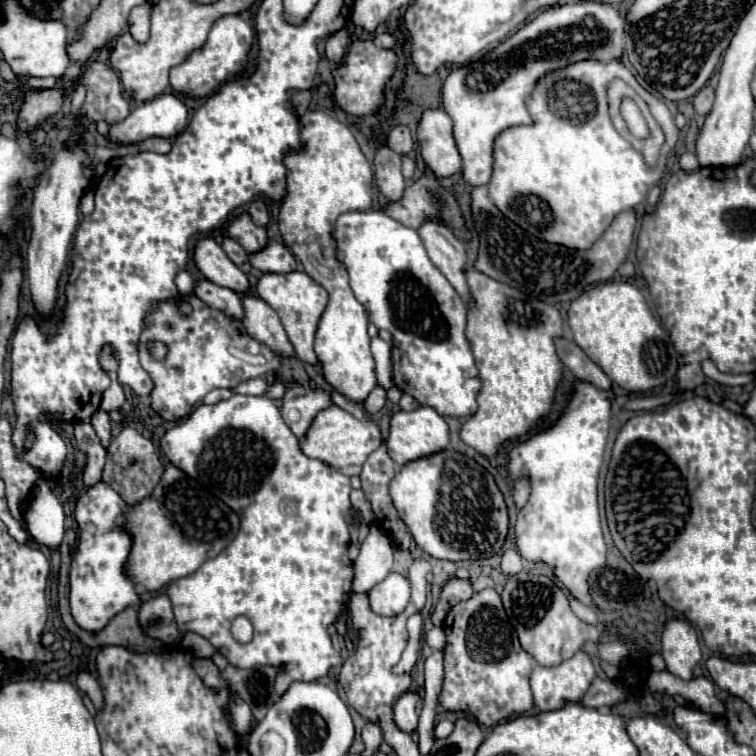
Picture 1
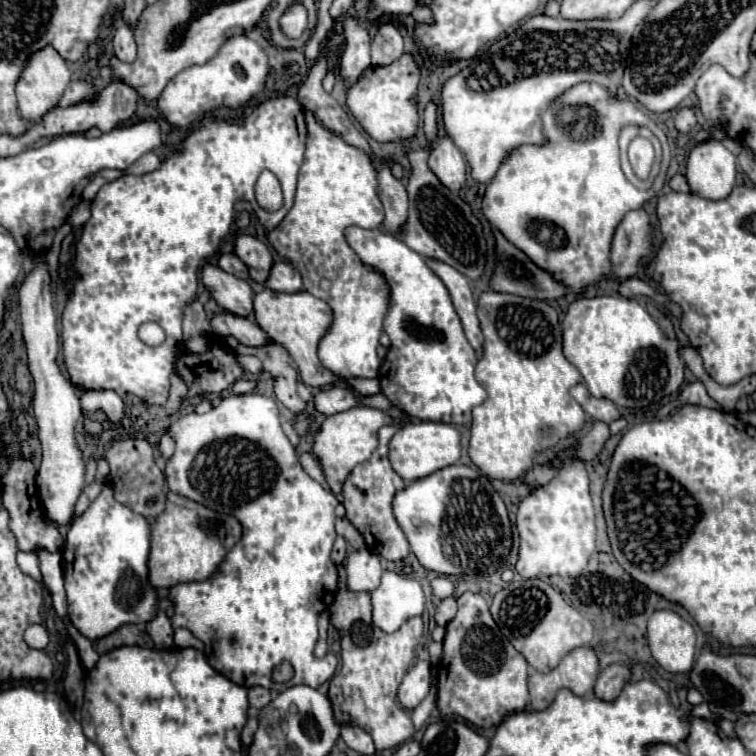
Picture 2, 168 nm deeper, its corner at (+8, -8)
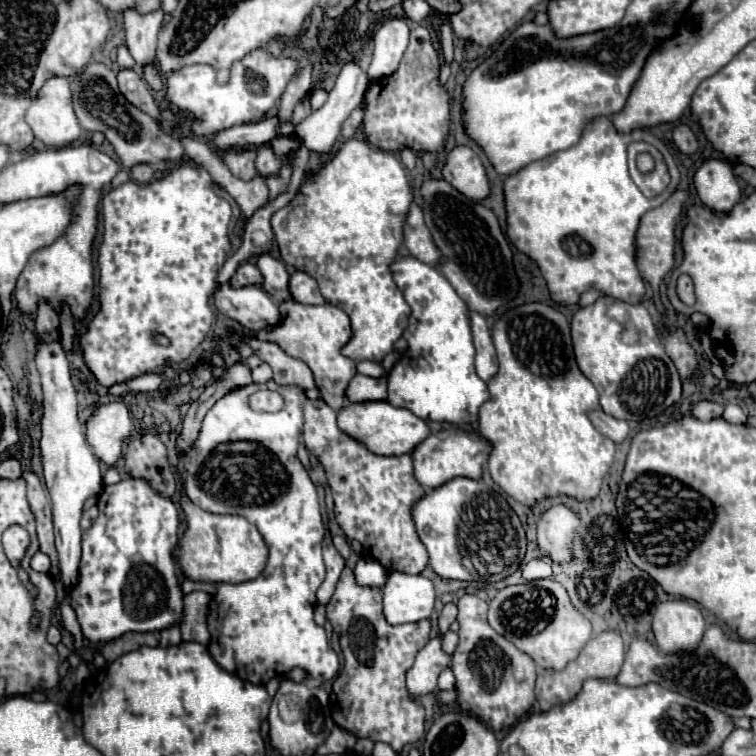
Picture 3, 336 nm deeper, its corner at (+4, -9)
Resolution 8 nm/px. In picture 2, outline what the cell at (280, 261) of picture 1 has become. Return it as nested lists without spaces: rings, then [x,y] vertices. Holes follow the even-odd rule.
[[[286,261],[274,263],[266,287],[280,293],[300,293],[302,291],[302,277],[300,273]]]

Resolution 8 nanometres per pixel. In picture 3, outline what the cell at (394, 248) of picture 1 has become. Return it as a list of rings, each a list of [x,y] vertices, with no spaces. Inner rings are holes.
[[[398,256],[400,260],[394,260],[390,264],[392,276],[396,286],[402,290],[404,300],[412,308],[410,322],[404,330],[404,338],[408,342],[408,350],[400,362],[394,364],[394,368],[388,374],[388,402],[392,406],[400,406],[410,410],[422,420],[432,422],[448,422],[448,424],[474,424],[478,420],[480,406],[490,398],[486,382],[478,378],[474,370],[474,344],[470,334],[470,320],[464,300],[456,294],[456,290],[446,282],[446,278],[430,264],[420,262],[414,256]]]

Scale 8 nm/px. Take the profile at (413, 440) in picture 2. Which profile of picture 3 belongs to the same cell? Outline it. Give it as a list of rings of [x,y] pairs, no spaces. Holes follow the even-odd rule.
[[[448,428],[440,432],[432,432],[424,442],[420,442],[412,450],[412,462],[414,462],[414,478],[426,488],[438,488],[450,478],[466,476],[478,480],[482,476],[482,464],[486,462],[490,454],[490,444],[480,434],[464,432],[460,428]]]

